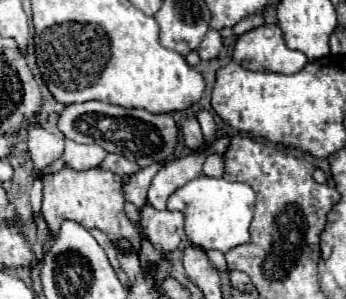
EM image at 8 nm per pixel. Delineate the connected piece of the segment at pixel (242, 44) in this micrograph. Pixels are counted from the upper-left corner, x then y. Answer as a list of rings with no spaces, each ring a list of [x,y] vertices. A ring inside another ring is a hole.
[[[261,25],[243,33],[233,49],[233,61],[251,71],[275,71],[291,75],[307,65],[301,51],[287,49],[277,25]]]

